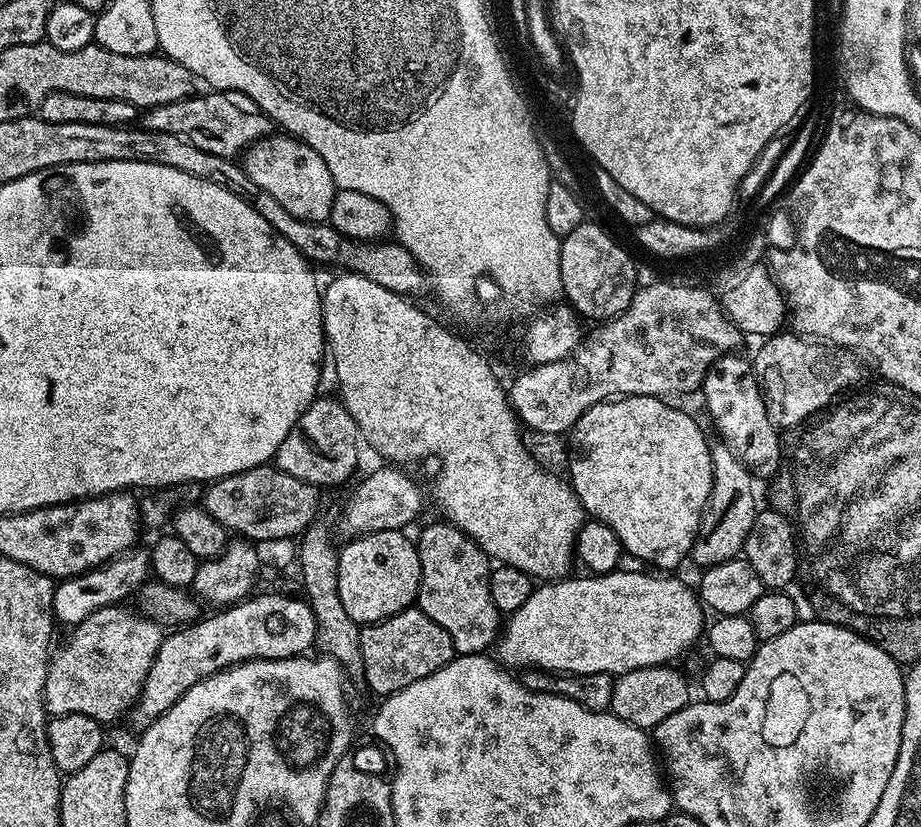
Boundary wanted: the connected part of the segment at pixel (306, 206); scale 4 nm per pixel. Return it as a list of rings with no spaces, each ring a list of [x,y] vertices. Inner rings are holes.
[[[287,134],[265,136],[243,153],[242,166],[246,174],[250,174],[250,182],[262,186],[262,190],[266,190],[266,194],[275,198],[283,208],[290,210],[294,218],[315,224],[327,221],[337,186],[330,174],[330,166],[326,166],[326,162],[322,162],[320,155],[306,146],[306,142]]]

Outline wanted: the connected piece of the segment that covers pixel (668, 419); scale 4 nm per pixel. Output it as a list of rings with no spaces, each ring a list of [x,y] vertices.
[[[622,396],[615,400],[603,400],[600,404],[590,406],[590,410],[586,410],[586,414],[582,414],[582,418],[578,418],[578,422],[571,428],[570,437],[566,444],[566,464],[568,462],[567,479],[572,485],[572,490],[576,497],[580,499],[585,513],[591,519],[600,520],[606,526],[610,526],[610,530],[614,530],[614,534],[618,534],[621,549],[629,556],[637,556],[642,558],[645,565],[654,567],[656,570],[672,570],[668,568],[676,568],[683,560],[689,559],[692,544],[696,540],[696,535],[700,529],[700,518],[705,508],[708,507],[708,499],[710,498],[710,490],[712,489],[712,449],[710,440],[704,437],[704,432],[700,429],[700,424],[688,412],[683,412],[680,408],[675,408],[675,403],[669,402],[667,399],[658,396]]]

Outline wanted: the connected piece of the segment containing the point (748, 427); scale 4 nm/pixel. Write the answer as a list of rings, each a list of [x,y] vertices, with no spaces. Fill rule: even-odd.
[[[729,354],[713,362],[704,376],[703,392],[704,404],[720,431],[719,439],[748,468],[753,477],[775,477],[778,454],[782,450],[780,436],[776,433],[778,428],[770,415],[759,380],[752,374],[744,376],[744,360],[740,354]]]

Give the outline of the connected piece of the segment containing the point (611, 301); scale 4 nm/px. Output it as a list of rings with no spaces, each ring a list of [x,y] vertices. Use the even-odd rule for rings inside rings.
[[[585,222],[578,225],[570,234],[560,241],[560,273],[562,274],[562,296],[571,307],[575,308],[581,317],[596,320],[592,322],[607,322],[613,316],[622,315],[630,306],[638,287],[636,281],[636,264],[632,256],[607,232],[596,224]]]

